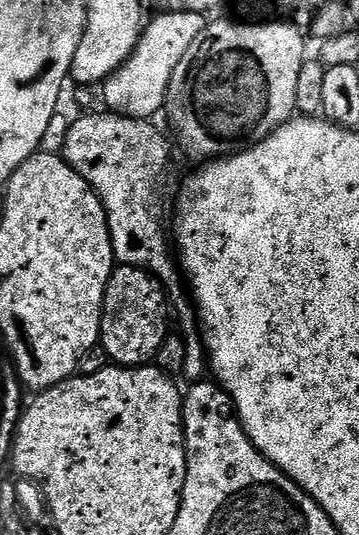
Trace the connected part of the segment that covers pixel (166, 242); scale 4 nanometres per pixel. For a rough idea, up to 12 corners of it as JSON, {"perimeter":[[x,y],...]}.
{"perimeter":[[75,117],[62,159],[106,211],[118,264],[165,286],[207,375],[200,321],[168,235],[170,144],[154,122]]}

